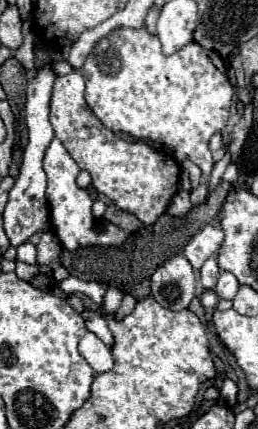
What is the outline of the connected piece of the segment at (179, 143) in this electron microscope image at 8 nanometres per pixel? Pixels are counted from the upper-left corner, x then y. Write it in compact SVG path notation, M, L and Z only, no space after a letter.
M117 29L109 37L101 39L93 53L87 57L85 65L81 67L81 75L85 77L87 91L85 99L89 109L97 115L97 119L111 129L113 133L129 133L135 139L159 143L163 147L171 147L173 157L191 159L195 165L201 167L203 177L197 189L191 191L191 201L203 203L207 195L207 183L213 169L213 157L209 151L211 135L219 133L229 117L229 107L233 99L233 87L227 79L225 63L219 53L203 49L197 43L189 43L171 57L161 53L161 43L157 35L147 33L145 29Z

